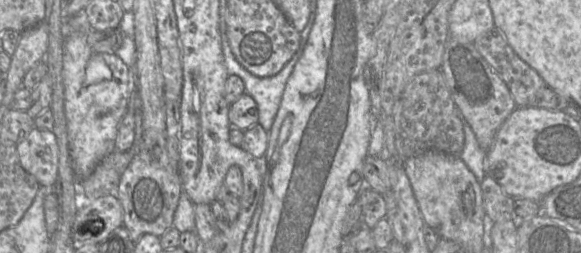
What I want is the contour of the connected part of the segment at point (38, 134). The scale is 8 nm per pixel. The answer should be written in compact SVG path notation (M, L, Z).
M33 128L16 144L17 155L22 168L31 174L40 186L53 186L58 177L59 148L51 130Z

